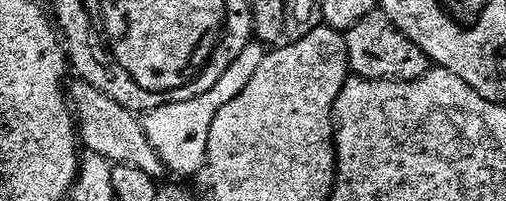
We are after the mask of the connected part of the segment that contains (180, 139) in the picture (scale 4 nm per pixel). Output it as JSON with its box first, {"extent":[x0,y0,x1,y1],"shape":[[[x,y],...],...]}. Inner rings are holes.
{"extent":[142,40,264,174],"shape":[[[258,40],[247,42],[245,48],[237,52],[237,60],[233,60],[233,64],[229,64],[229,68],[221,72],[217,84],[213,84],[209,92],[201,92],[201,96],[192,98],[180,97],[176,102],[158,106],[142,115],[145,136],[149,138],[149,144],[153,146],[157,156],[170,173],[172,170],[175,174],[195,174],[198,170],[200,173],[204,169],[209,124],[213,116],[220,114],[223,107],[229,104],[229,100],[239,97],[241,88],[249,84],[249,76],[253,76],[257,64],[261,64],[264,53],[264,43]]]}

